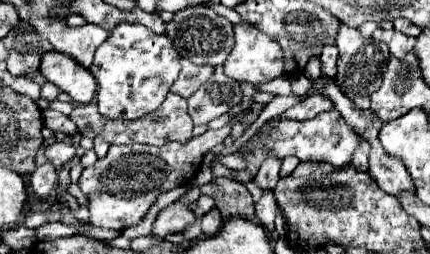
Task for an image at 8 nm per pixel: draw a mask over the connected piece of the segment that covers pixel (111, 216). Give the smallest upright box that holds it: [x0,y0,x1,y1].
[79,119,233,231]

